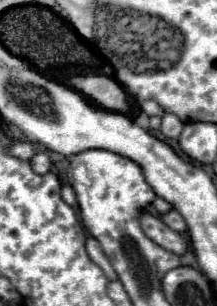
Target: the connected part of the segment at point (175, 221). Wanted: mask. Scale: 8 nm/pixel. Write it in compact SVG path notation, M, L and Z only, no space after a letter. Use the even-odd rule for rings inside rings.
M170 211L170 213L166 213L166 215L162 215L162 221L170 227L170 229L174 229L174 231L178 231L178 233L184 233L188 227L186 227L186 221L182 219L182 215L178 213L178 211Z

